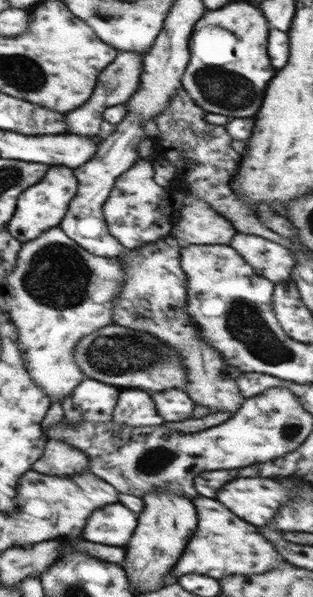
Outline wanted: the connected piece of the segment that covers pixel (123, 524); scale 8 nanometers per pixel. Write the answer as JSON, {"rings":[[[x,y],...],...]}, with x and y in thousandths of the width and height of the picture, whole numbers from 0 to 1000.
{"rings":[[[383,841],[335,848],[294,858],[262,901],[339,915],[399,916],[431,891],[441,861]]]}

